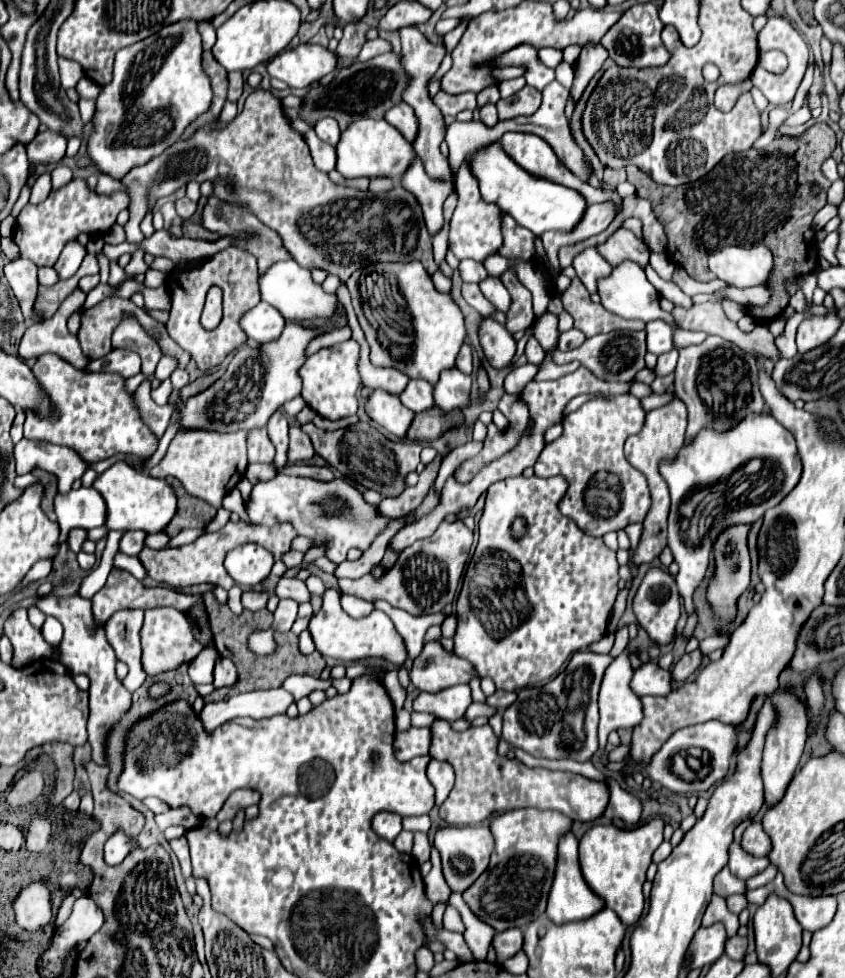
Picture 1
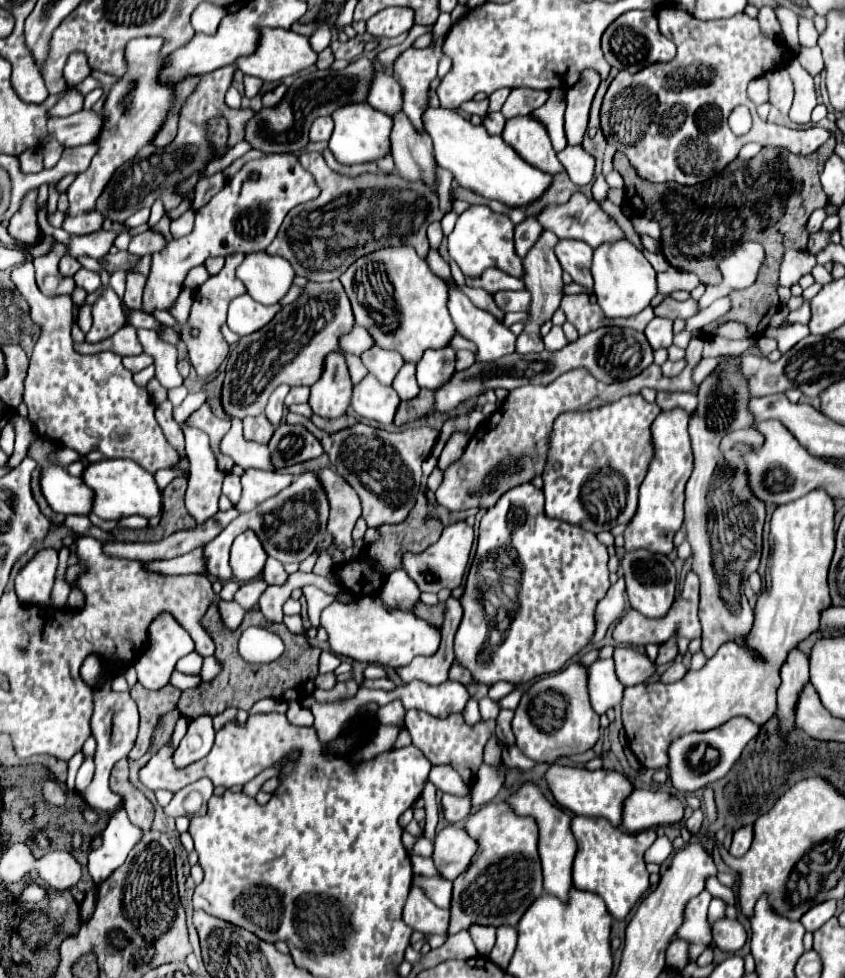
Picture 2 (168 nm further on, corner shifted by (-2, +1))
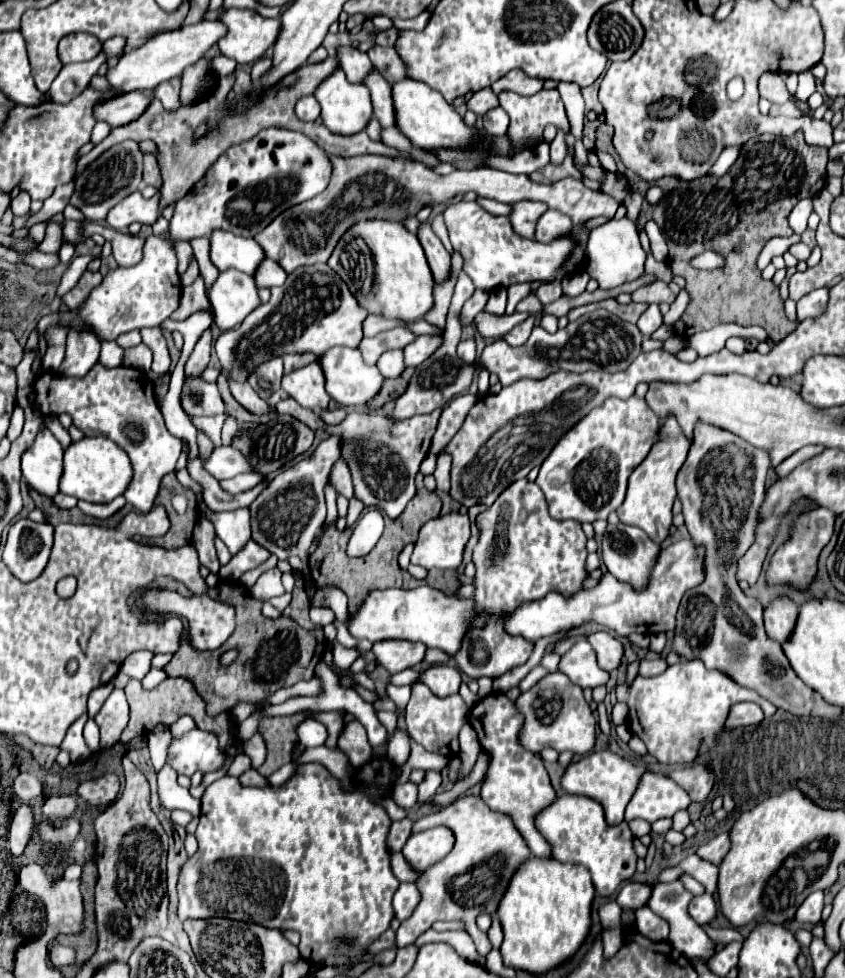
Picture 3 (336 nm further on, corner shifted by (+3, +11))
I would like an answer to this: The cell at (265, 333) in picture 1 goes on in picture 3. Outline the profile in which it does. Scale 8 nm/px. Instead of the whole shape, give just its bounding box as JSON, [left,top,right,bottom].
[210,270,262,332]

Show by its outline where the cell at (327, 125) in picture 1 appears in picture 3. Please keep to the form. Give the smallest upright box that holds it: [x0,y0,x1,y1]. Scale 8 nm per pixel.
[296,96,320,122]

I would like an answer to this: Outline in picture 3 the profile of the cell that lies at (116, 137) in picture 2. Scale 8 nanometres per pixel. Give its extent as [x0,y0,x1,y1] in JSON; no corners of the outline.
[26,180,76,228]

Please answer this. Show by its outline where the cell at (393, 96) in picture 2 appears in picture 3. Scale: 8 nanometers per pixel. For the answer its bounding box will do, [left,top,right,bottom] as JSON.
[338,46,374,84]

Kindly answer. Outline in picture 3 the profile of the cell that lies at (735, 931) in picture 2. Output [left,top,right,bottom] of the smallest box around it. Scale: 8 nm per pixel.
[690,894,718,924]

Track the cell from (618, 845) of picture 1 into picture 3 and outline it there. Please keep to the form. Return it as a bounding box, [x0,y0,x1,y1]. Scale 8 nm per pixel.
[536,794,638,898]

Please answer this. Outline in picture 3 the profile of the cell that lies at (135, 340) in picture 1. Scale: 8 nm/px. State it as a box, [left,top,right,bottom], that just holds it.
[98,226,144,268]

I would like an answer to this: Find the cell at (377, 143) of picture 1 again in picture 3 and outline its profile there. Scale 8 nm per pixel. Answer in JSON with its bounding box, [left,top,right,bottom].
[314,70,374,136]

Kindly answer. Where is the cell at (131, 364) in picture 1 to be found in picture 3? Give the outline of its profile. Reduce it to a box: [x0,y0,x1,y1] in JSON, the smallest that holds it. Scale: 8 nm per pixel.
[122,344,152,372]

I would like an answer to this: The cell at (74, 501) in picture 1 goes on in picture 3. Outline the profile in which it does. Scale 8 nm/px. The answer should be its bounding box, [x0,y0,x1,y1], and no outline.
[22,430,64,498]

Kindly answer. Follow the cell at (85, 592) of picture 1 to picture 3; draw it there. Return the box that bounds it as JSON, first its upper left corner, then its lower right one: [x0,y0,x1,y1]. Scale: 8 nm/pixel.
[32,362,182,512]

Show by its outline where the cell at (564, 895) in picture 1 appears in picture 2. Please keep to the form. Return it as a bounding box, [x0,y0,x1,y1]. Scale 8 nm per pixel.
[505,782,577,900]

